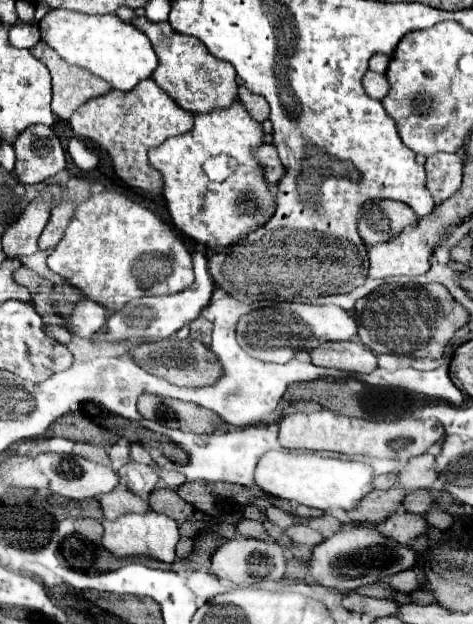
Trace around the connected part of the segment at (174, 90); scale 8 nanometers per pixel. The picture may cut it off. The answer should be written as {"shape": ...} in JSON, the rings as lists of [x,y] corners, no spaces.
{"shape":[[[138,16],[132,20],[132,24],[142,30],[158,56],[158,68],[152,74],[152,80],[168,94],[172,100],[184,108],[186,112],[210,112],[218,106],[230,106],[238,96],[238,84],[236,84],[236,70],[232,64],[216,60],[200,40],[192,36],[180,36],[178,32],[172,32],[168,22],[148,22],[144,16]]]}

